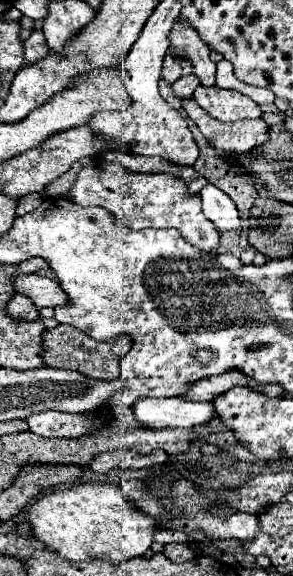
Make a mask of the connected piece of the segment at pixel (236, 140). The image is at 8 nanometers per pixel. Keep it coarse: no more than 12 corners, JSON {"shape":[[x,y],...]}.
{"shape":[[195,100],[187,114],[221,152],[253,150],[253,122],[219,122]]}

